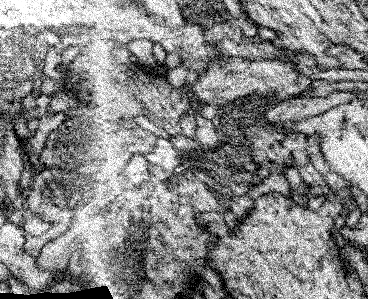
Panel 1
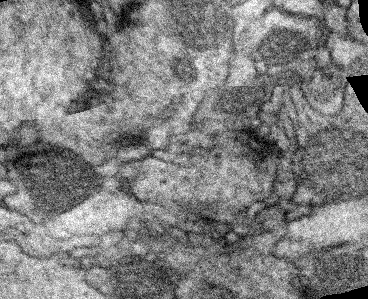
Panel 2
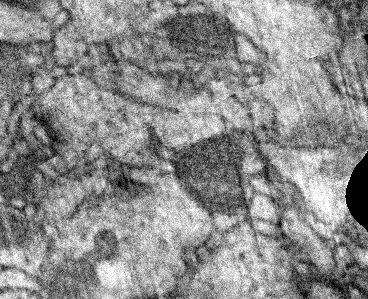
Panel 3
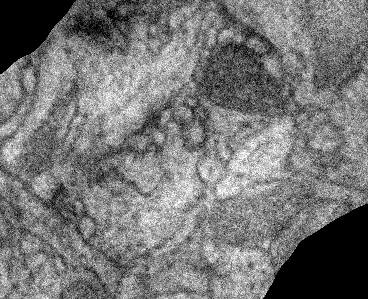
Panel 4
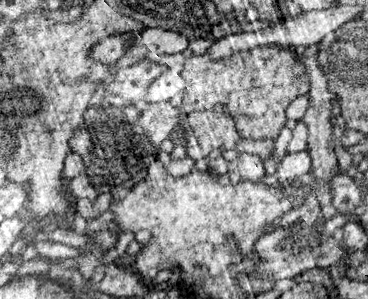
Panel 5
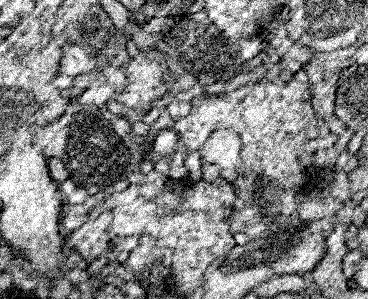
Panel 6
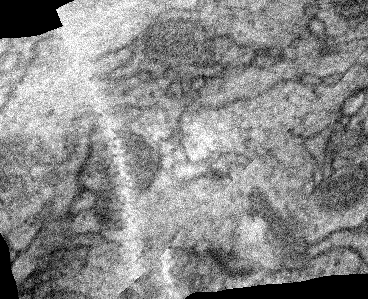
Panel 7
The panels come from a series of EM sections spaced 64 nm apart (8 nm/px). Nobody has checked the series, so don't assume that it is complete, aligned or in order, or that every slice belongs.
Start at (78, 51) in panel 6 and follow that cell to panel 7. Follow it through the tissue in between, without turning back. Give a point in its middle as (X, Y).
(105, 65)

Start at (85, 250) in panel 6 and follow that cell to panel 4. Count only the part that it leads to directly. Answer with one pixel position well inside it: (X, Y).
(190, 25)

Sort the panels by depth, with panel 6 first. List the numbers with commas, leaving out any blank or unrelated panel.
6, 4, 5, 7, 3, 2, 1

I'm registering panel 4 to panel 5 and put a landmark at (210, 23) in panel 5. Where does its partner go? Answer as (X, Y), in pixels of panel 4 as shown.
(218, 227)

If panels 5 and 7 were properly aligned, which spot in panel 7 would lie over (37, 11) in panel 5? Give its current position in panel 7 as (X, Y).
(30, 59)

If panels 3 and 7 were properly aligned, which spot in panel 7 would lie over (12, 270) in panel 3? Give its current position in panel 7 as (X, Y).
(343, 230)

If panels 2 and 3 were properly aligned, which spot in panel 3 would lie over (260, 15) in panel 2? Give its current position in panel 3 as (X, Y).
(10, 266)

